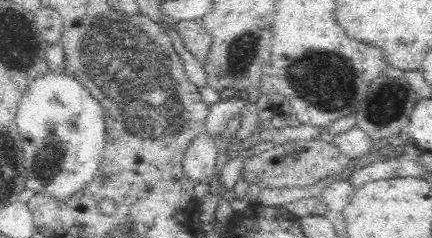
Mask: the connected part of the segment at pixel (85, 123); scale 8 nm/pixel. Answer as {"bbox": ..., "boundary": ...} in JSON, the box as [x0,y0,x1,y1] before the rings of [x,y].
{"bbox":[16,69,106,199],"boundary":[[[46,69],[42,75],[34,77],[30,84],[27,84],[26,90],[22,94],[18,102],[18,116],[16,116],[16,124],[18,124],[18,130],[20,130],[20,136],[22,136],[22,150],[24,152],[24,178],[26,178],[26,189],[32,190],[36,193],[45,192],[50,193],[52,197],[56,199],[67,199],[70,195],[79,191],[82,187],[85,187],[94,178],[98,170],[99,164],[103,160],[103,152],[105,150],[105,136],[106,136],[106,123],[103,113],[103,105],[90,96],[88,90],[82,86],[82,84],[70,75],[68,71],[64,69]]]}

